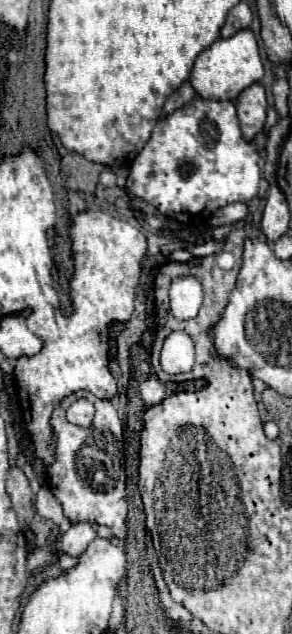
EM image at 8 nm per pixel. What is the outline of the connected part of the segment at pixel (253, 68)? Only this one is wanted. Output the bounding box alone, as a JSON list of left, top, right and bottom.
[189,29,263,101]

